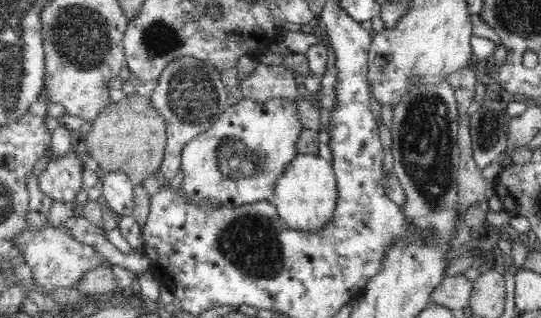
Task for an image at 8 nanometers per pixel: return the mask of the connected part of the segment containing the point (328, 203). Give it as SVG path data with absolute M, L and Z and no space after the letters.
M298 152L279 176L272 203L281 219L294 230L315 231L325 227L337 203L337 185L330 162L313 153Z

